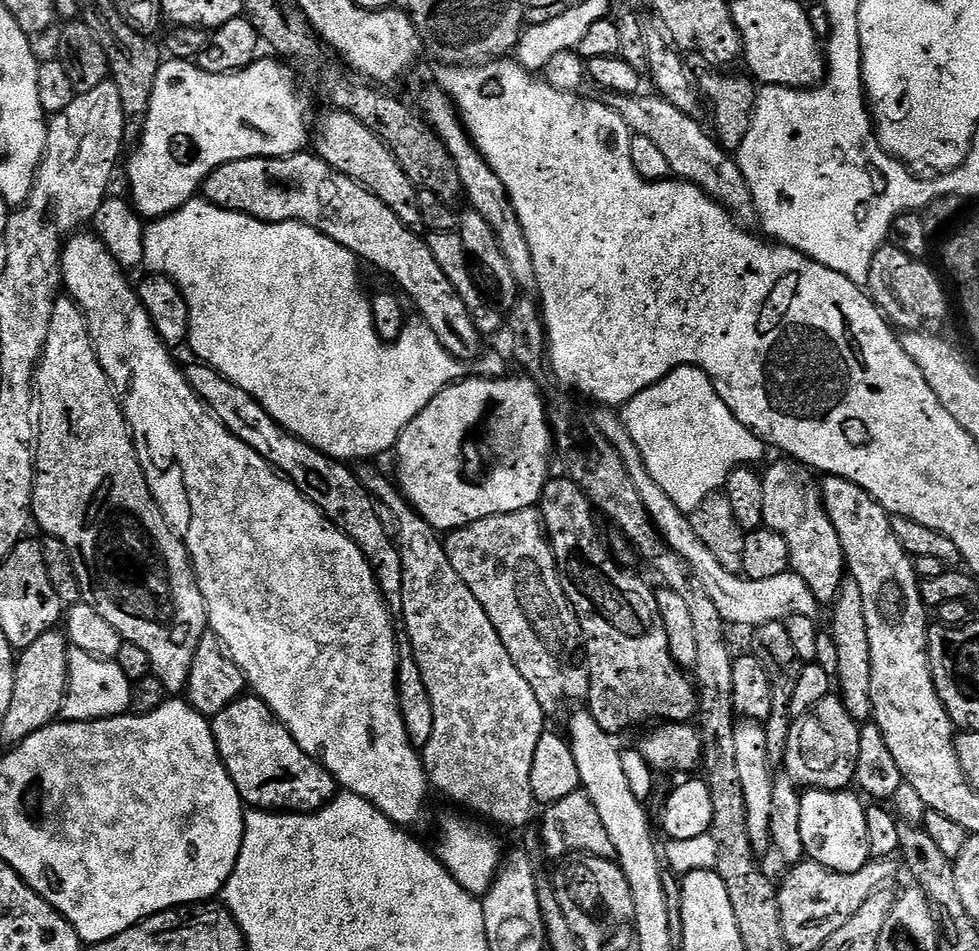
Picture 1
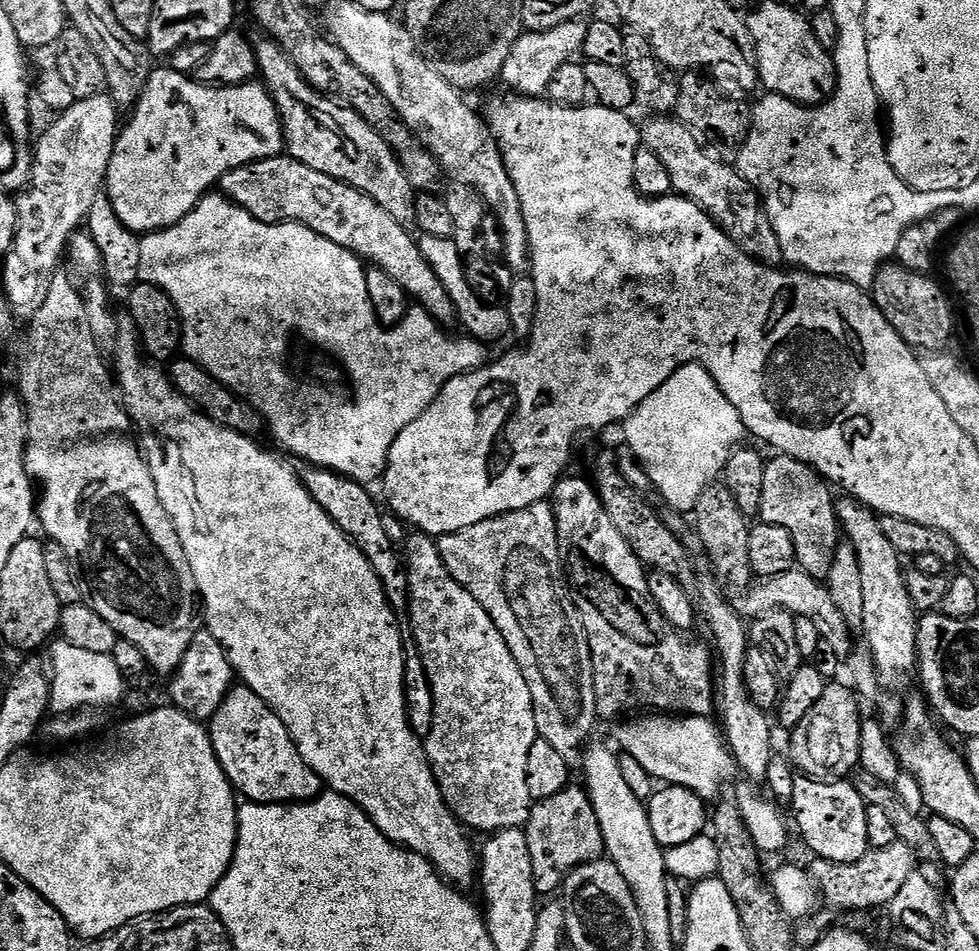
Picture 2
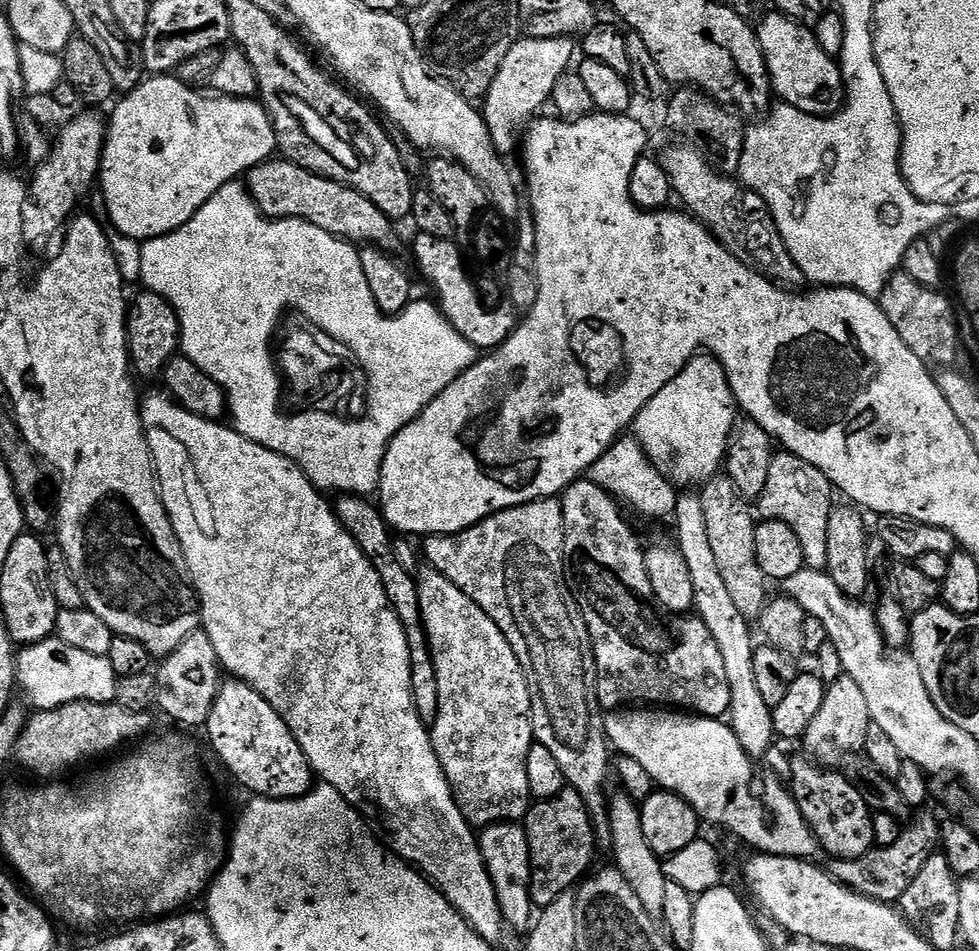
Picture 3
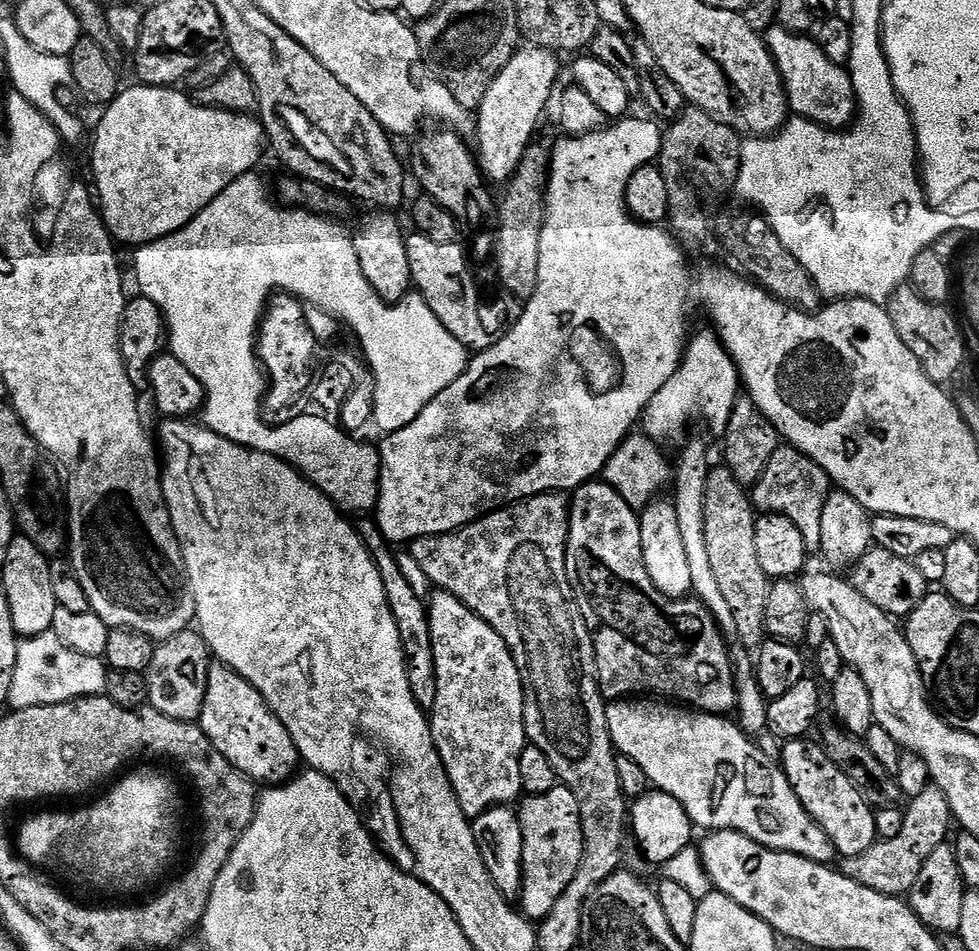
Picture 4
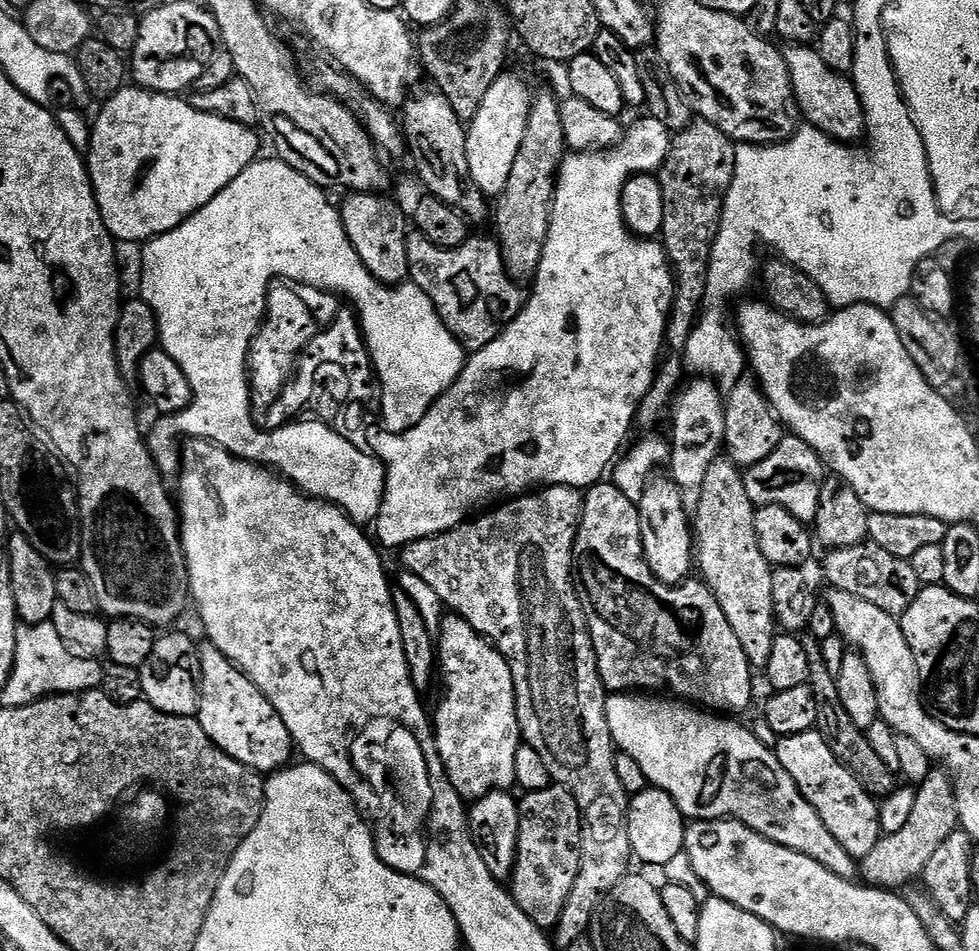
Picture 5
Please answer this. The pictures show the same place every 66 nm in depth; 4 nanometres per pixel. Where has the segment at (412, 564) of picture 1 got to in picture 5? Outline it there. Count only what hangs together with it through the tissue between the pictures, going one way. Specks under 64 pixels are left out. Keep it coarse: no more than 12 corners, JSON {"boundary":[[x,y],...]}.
{"boundary":[[460,616],[438,629],[436,749],[465,802],[516,788],[512,667]]}

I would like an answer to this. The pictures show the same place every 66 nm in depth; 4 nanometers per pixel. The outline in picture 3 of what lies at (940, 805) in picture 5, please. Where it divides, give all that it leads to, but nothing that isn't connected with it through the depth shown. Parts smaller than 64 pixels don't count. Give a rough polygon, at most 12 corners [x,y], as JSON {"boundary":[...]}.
{"boundary":[[919,816],[894,846],[829,859],[828,875],[895,905],[937,851],[941,821]]}

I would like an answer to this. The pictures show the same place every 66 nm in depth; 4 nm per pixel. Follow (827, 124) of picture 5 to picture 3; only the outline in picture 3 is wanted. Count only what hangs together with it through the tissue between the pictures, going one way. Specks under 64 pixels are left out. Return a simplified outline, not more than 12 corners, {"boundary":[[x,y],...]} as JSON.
{"boundary":[[773,10],[754,31],[783,103],[844,107],[839,63],[809,25]]}

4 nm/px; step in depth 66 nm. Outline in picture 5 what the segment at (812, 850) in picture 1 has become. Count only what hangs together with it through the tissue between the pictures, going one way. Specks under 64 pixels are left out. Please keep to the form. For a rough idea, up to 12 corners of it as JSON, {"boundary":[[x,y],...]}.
{"boundary":[[820,732],[774,751],[842,850],[863,858],[882,833],[877,797]]}

